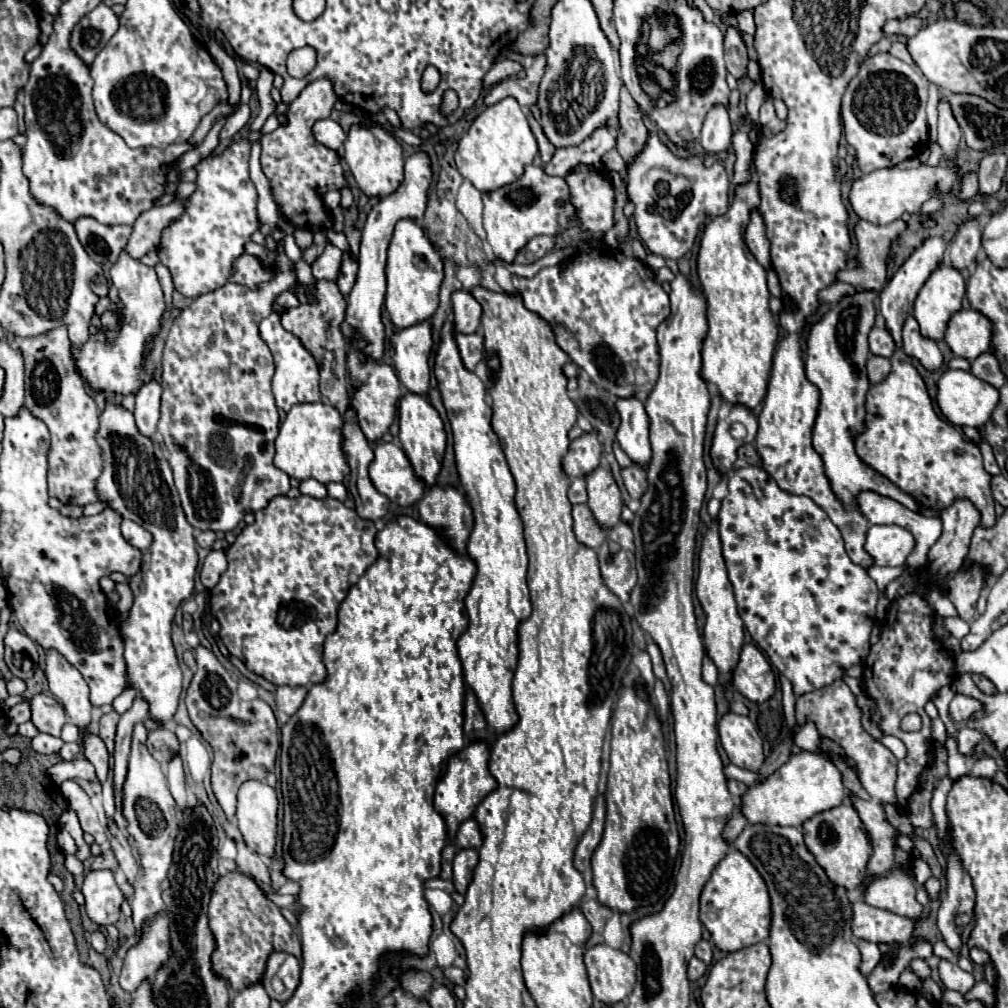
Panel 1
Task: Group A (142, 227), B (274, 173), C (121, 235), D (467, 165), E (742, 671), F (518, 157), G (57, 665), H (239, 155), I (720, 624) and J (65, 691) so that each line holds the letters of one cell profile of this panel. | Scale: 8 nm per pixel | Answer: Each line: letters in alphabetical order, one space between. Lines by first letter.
A
B
C
D F
E
G J
H
I

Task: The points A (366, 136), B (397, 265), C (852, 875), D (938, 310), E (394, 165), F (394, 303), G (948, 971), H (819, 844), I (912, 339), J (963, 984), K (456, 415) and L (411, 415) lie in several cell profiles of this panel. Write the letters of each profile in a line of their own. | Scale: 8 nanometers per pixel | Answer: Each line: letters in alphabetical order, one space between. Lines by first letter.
A E
B F
C H
D
G J
I
K
L

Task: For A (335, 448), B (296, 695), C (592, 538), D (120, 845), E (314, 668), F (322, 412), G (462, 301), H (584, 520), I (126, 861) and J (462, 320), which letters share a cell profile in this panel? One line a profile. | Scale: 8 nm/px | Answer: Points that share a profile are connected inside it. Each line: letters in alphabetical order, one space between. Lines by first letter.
A F
B
C H
D I
E
G J

